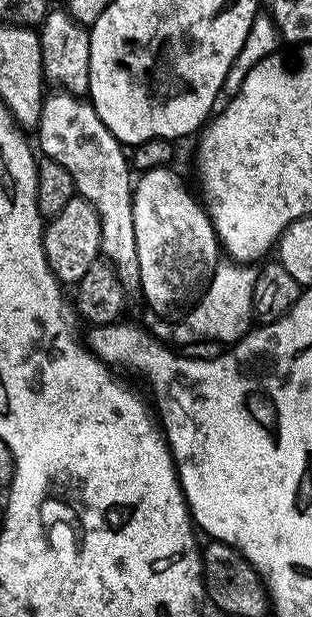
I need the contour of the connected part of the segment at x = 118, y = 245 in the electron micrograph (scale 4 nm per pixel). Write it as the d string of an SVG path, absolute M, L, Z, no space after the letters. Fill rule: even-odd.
M61 89L42 100L36 128L37 146L47 159L64 165L74 182L75 192L89 201L100 217L101 254L114 266L127 292L139 290L140 261L136 257L136 225L132 222L132 168L123 144L100 121L94 104Z

